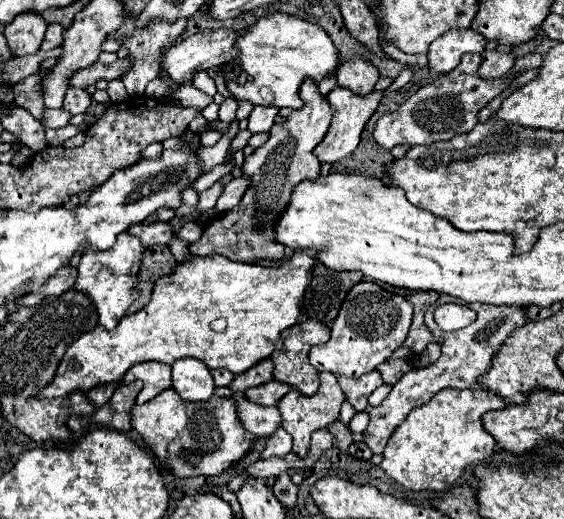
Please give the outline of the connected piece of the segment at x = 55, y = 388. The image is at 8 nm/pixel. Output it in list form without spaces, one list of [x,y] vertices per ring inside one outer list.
[[[315,249],[295,251],[291,259],[285,259],[277,267],[235,263],[227,257],[193,257],[175,267],[175,273],[157,279],[151,301],[147,307],[135,315],[127,315],[119,321],[113,331],[107,331],[103,325],[97,325],[93,331],[83,333],[73,345],[69,345],[57,375],[51,385],[47,385],[39,397],[63,397],[67,393],[89,391],[99,383],[121,381],[125,371],[135,363],[143,361],[161,361],[173,365],[177,359],[195,357],[201,359],[209,369],[225,367],[231,373],[243,373],[257,365],[263,359],[269,359],[273,351],[283,349],[281,333],[297,323],[301,315],[301,305],[307,287],[313,279],[313,269],[319,263]]]

